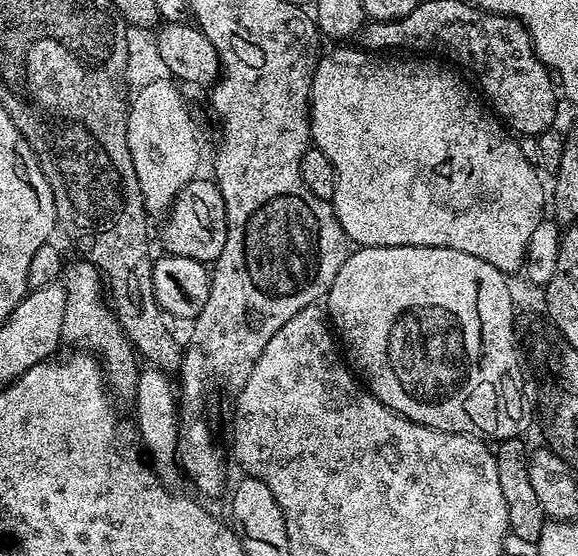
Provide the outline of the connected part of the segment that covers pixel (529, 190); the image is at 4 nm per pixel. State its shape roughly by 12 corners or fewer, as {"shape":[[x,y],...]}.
{"shape":[[438,58],[319,59],[310,138],[368,248],[523,267],[548,188]]}

